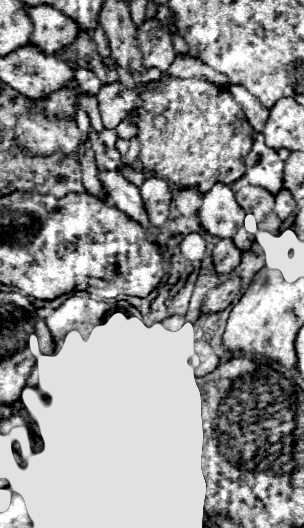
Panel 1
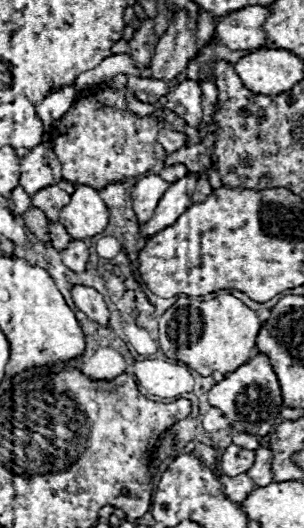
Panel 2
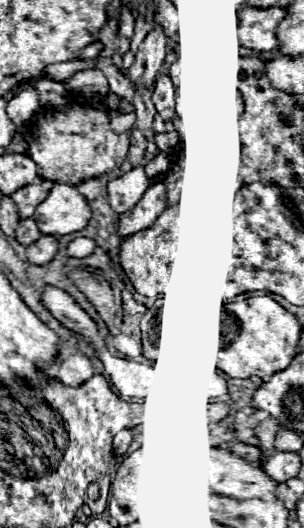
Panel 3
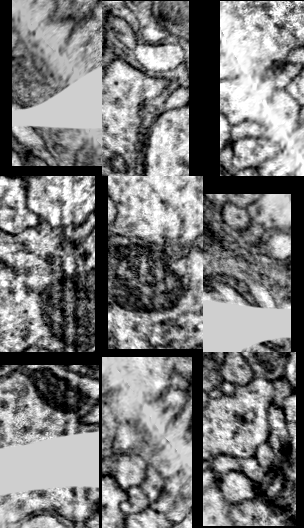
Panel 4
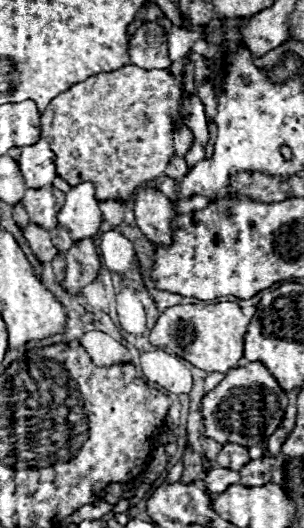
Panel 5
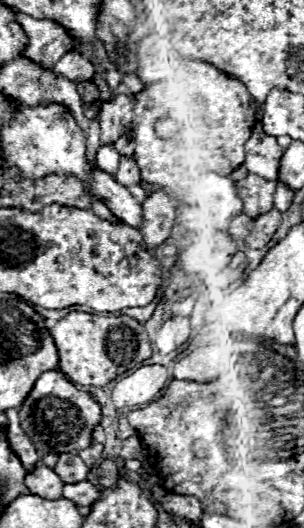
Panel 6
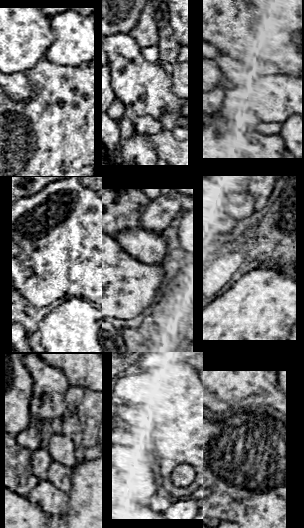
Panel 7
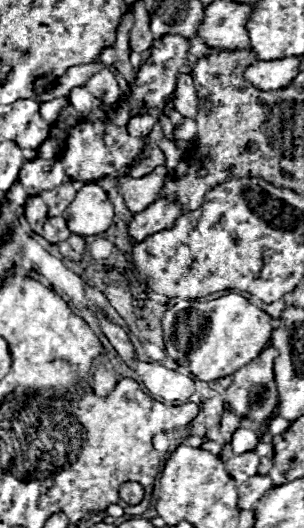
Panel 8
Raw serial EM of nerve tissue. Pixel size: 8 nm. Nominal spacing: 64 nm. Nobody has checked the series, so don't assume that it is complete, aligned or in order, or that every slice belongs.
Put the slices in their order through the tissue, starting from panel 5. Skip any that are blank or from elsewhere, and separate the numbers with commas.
5, 6, 1, 2, 3, 8, 7, 4

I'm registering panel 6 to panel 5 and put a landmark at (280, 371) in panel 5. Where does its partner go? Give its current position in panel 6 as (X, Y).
(24, 382)

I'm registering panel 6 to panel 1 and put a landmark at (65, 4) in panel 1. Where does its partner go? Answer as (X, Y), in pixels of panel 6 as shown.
(67, 15)

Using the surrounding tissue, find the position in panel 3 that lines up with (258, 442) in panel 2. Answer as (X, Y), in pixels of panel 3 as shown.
(302, 444)

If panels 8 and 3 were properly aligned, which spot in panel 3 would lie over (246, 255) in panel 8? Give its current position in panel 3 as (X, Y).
(277, 256)

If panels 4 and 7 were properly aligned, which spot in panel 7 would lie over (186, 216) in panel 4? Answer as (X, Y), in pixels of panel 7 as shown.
(207, 388)

